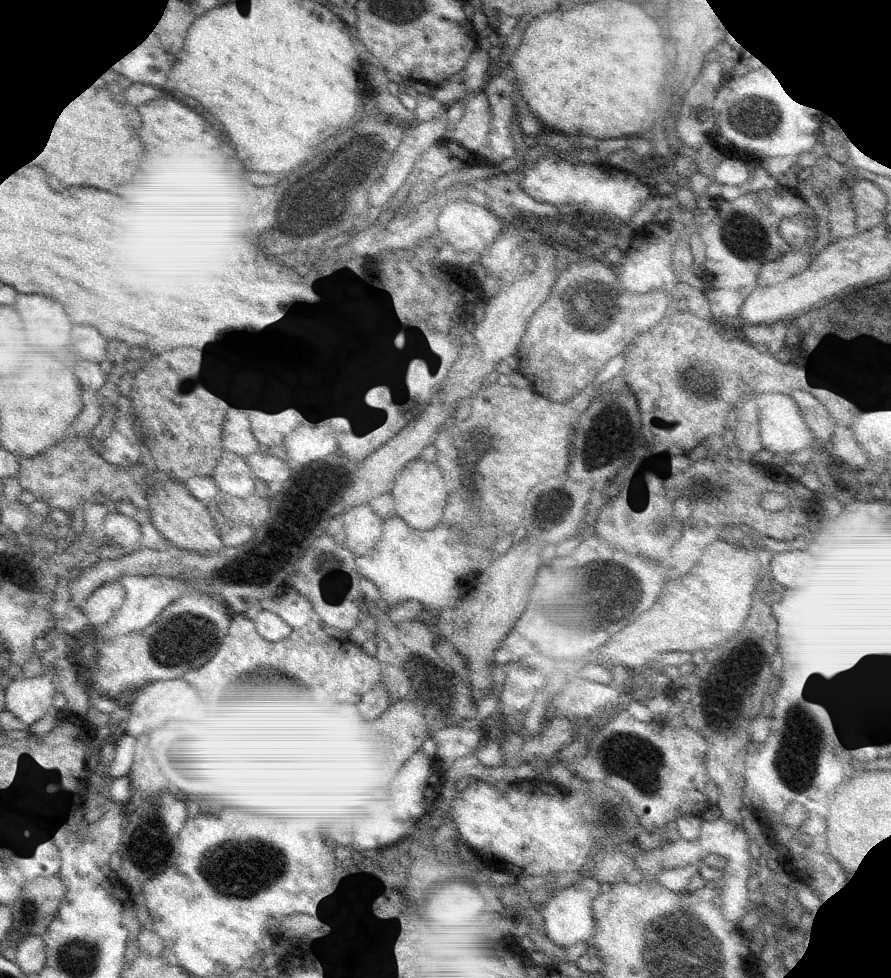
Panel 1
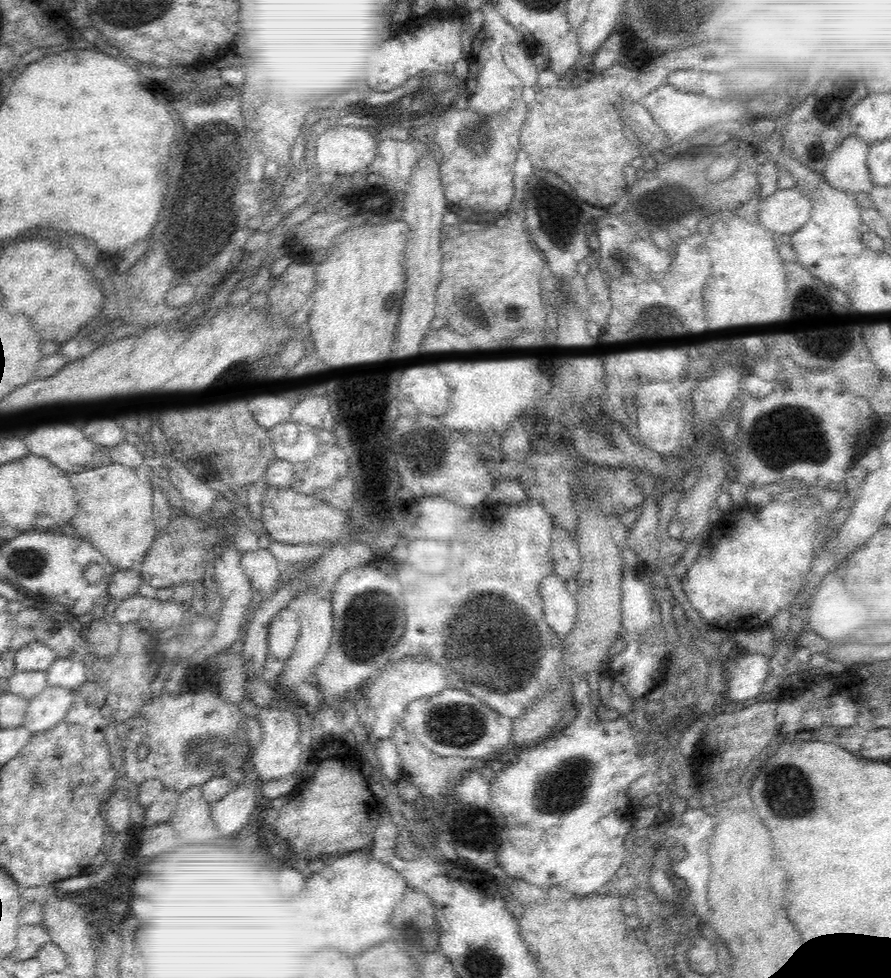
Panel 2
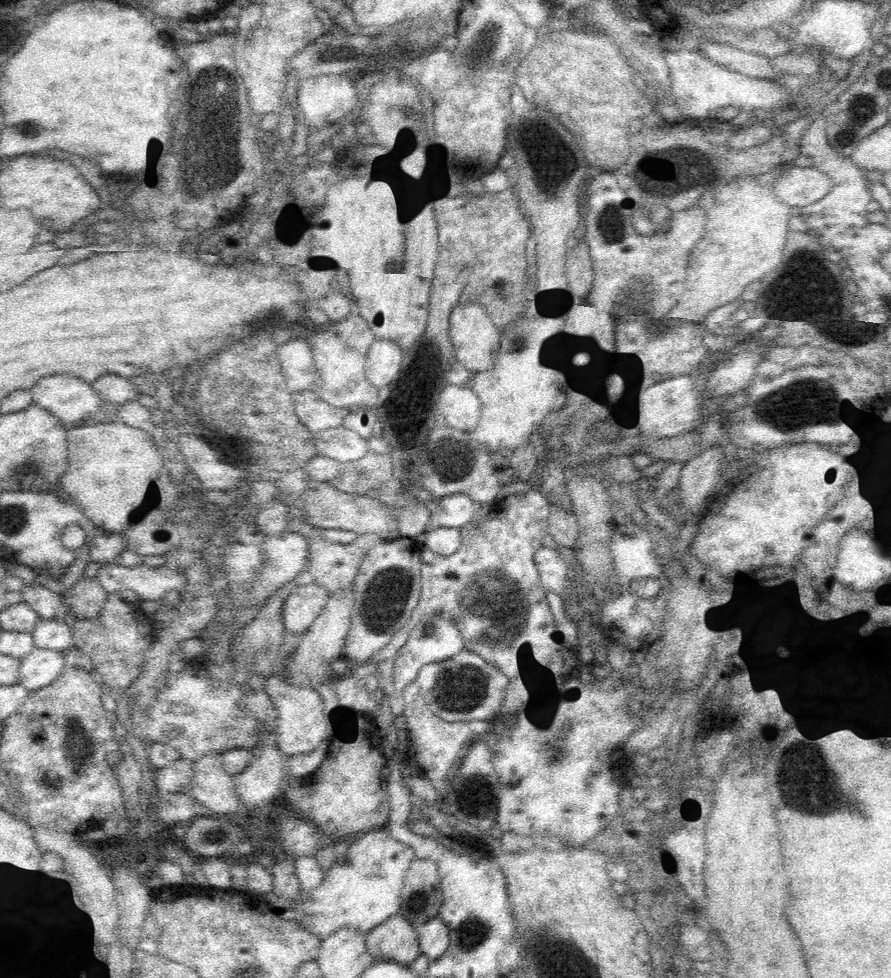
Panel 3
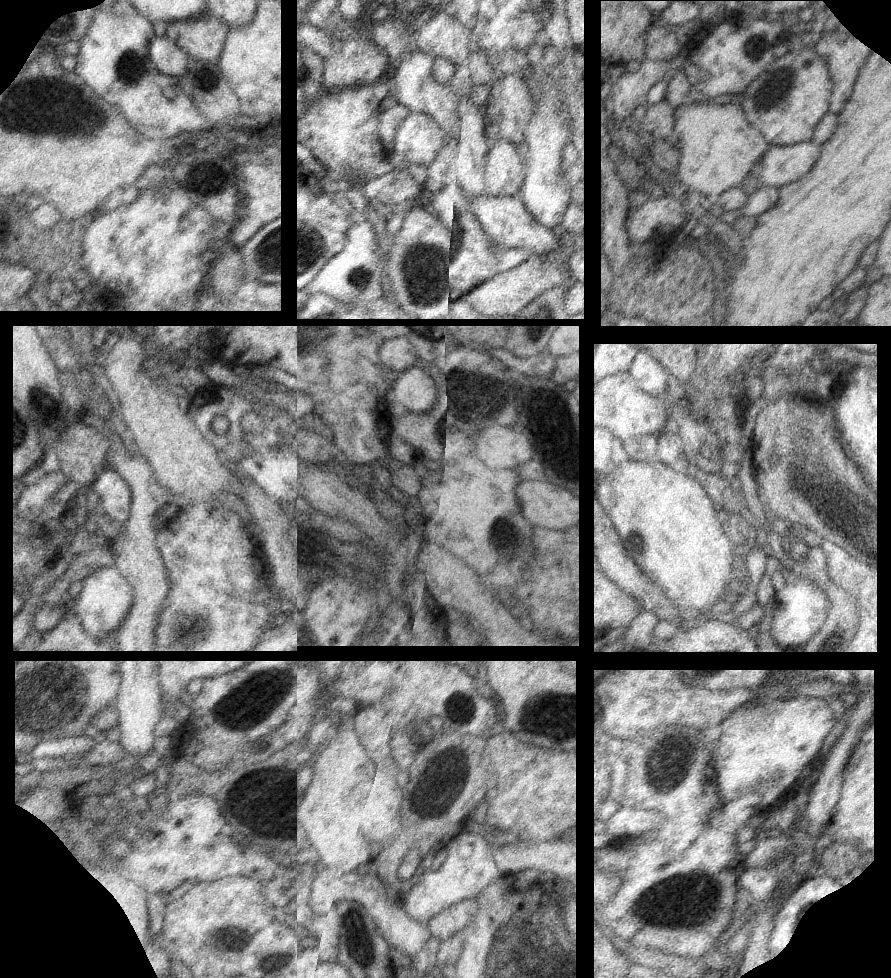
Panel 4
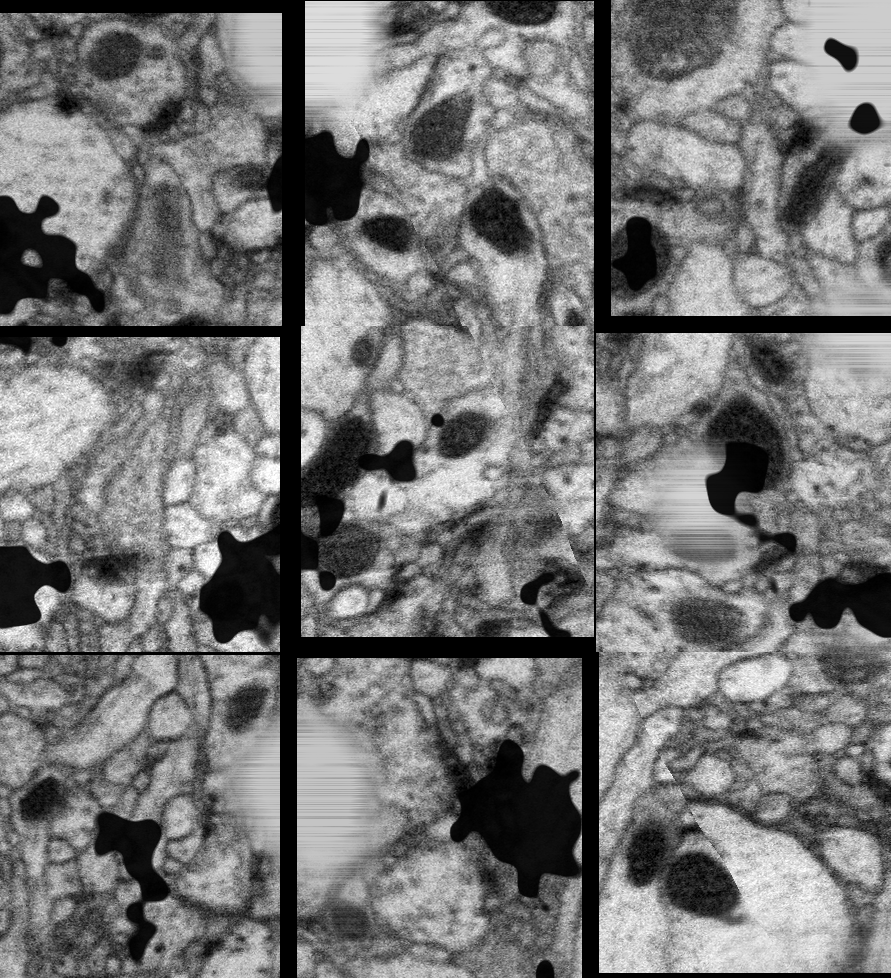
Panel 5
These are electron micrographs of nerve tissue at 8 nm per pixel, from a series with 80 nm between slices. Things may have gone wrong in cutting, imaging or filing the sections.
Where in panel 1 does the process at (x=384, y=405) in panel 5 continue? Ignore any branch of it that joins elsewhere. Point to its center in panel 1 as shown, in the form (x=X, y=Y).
(x=419, y=495)

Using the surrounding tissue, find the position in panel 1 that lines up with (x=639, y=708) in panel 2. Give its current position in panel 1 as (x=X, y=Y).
(x=351, y=855)

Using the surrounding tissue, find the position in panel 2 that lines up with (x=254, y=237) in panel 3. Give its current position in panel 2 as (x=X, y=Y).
(x=250, y=293)

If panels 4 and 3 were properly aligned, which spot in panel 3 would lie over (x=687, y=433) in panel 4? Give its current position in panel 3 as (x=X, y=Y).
(x=312, y=293)

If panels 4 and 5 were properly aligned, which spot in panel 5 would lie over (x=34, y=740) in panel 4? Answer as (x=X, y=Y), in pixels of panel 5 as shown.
(x=879, y=649)

